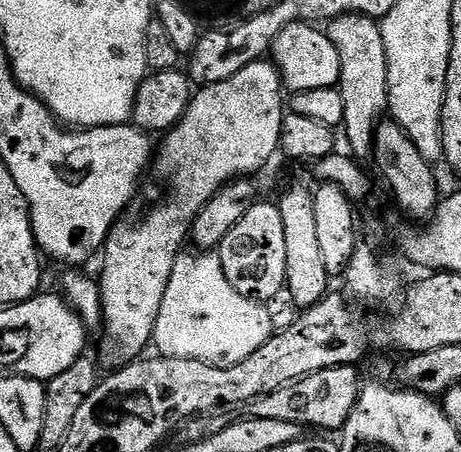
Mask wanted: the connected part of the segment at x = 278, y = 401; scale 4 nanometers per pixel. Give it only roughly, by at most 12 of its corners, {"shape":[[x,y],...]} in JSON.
{"shape":[[353,365],[316,371],[249,416],[340,431],[360,396]]}

